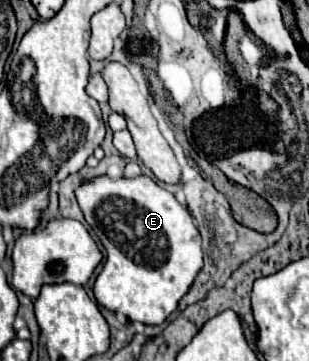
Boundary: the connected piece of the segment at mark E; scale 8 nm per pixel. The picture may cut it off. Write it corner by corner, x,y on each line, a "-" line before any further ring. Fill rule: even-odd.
139,174
135,178
95,176
75,188
75,198
85,216
85,222
93,228
95,236
107,252
103,270
99,272
93,286
97,302
113,312
125,314
129,320
161,324
177,308
179,300
187,294
193,278
203,266
201,234
187,206
183,206
167,188
159,186
147,174

